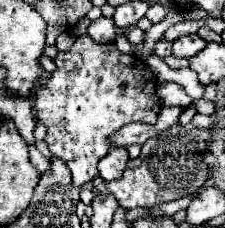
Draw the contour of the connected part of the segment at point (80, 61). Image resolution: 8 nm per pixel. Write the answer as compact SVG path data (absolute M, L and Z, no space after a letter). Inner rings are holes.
M79 36L69 52L59 52L55 58L57 70L43 80L43 86L35 94L37 122L47 128L45 142L51 154L59 154L73 172L73 182L77 186L91 182L99 176L97 162L109 152L109 134L119 130L129 122L155 124L161 112L161 100L157 96L155 78L147 64L135 54L121 54L115 44L97 44L89 36Z

